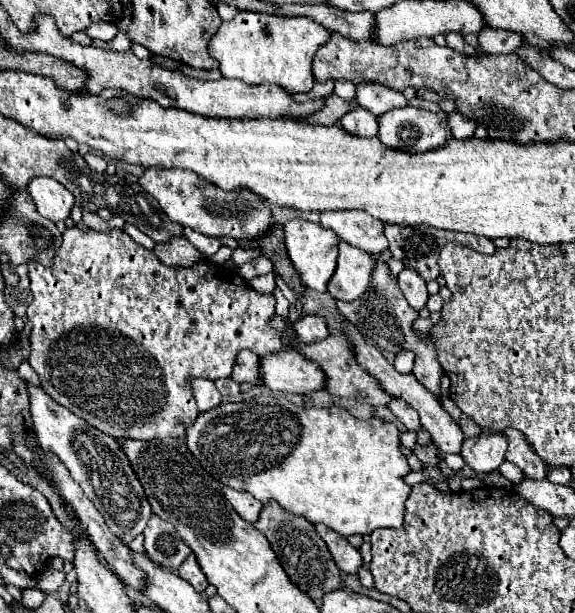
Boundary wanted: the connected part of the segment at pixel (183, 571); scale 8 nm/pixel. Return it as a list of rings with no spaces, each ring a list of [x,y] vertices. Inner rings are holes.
[[[188,556],[182,562],[182,566],[180,566],[180,578],[184,578],[186,582],[190,582],[196,588],[196,592],[204,592],[206,586],[208,586],[208,580],[206,580],[204,572],[200,570],[200,566],[198,566],[198,562],[196,562],[194,556]]]

